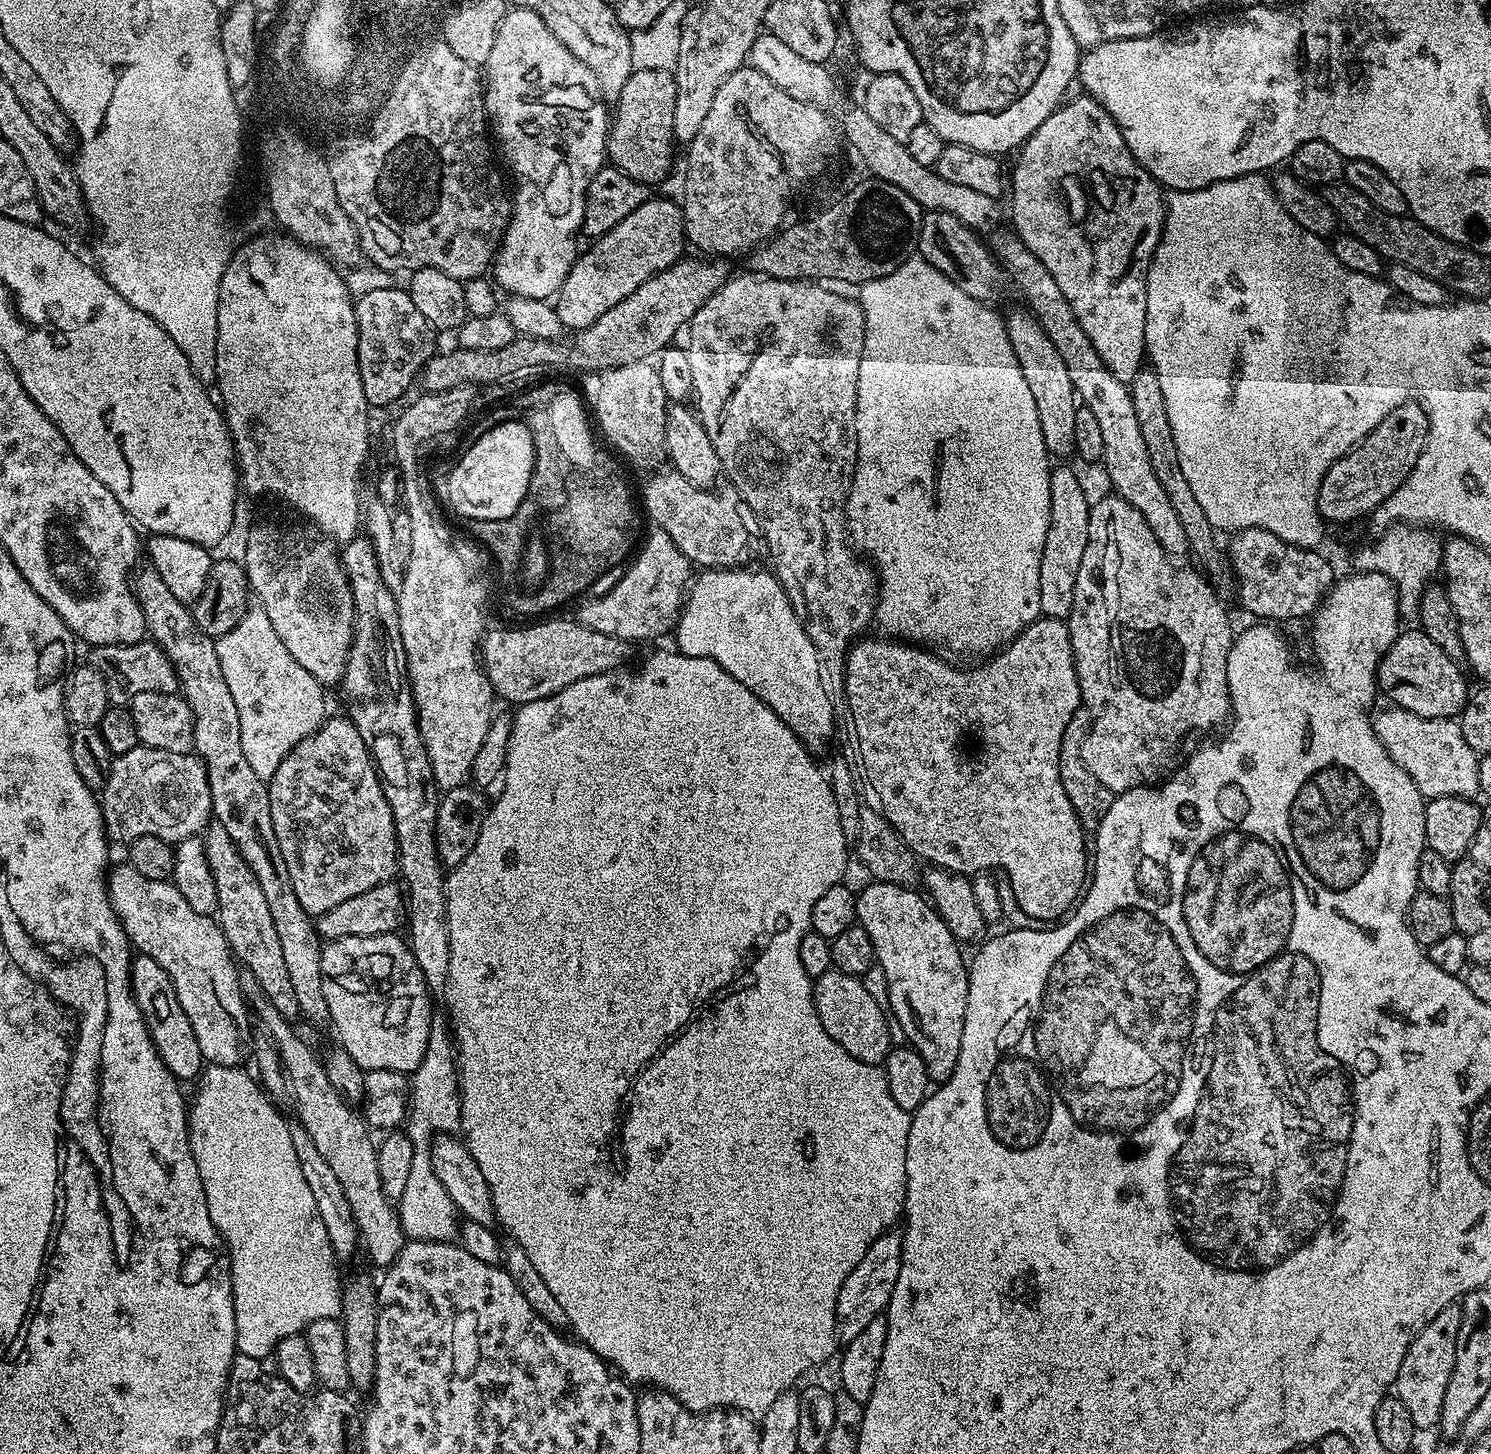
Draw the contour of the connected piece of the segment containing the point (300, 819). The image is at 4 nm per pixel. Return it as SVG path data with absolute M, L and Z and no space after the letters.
M347 715L325 719L320 729L298 742L298 746L282 758L267 786L278 850L282 850L282 862L286 862L294 894L298 894L298 902L302 902L302 910L306 910L309 916L315 918L326 914L326 910L334 910L334 906L365 890L389 883L397 875L394 814L390 802L386 802L372 754Z

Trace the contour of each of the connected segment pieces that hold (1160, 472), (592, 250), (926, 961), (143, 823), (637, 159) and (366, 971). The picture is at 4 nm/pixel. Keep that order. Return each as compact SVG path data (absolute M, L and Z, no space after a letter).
M1142 368L1138 375L1132 380L1130 385L1134 412L1138 417L1139 430L1142 438L1146 441L1146 450L1149 451L1150 466L1153 467L1154 474L1157 475L1158 482L1162 485L1162 490L1166 493L1166 498L1170 501L1170 506L1174 509L1174 514L1178 516L1182 530L1185 531L1189 553L1196 556L1200 562L1199 567L1208 577L1208 582L1215 592L1215 596L1225 604L1230 604L1237 599L1238 585L1233 574L1231 565L1227 561L1227 555L1218 548L1216 542L1216 529L1213 527L1206 514L1203 513L1202 506L1190 489L1190 484L1182 473L1181 463L1178 462L1177 447L1174 445L1173 431L1170 430L1169 415L1166 414L1165 399L1162 395L1162 386L1159 385L1156 372L1150 368Z
M649 198L645 204L638 206L630 214L626 214L626 218L622 218L622 222L618 222L609 232L595 237L589 244L592 245L585 252L583 249L577 255L568 276L554 297L557 316L568 330L579 330L598 322L598 318L602 318L606 310L618 306L622 298L630 298L630 294L634 294L634 290L638 290L642 282L666 270L685 255L684 209L677 201L675 204L672 200Z
M868 882L856 898L856 919L870 934L876 964L886 974L891 1015L902 1024L907 1043L926 1062L929 1081L939 1086L954 1074L958 1050L962 1050L969 965L944 919L916 890L903 884Z
M143 746L126 750L126 754L113 759L99 802L104 809L104 831L108 839L115 843L117 840L121 846L127 846L143 836L162 838L168 844L175 846L186 838L200 836L213 819L208 767L192 752L174 754L170 750Z
M638 68L626 78L626 86L622 86L622 94L614 102L606 156L611 167L625 172L639 184L655 186L659 180L667 178L672 168L675 93L676 78L671 71Z
M399 935L371 936L370 938L342 938L323 945L322 994L326 994L326 1006L330 1006L330 1024L336 1027L339 1047L354 1058L354 1062L369 1072L394 1070L411 1074L426 1054L430 1038L430 1026L434 1009L433 997L424 981L422 970L415 961L409 945Z

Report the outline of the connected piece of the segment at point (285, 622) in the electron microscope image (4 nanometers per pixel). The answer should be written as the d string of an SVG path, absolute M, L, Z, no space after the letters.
M300 524L293 528L254 525L244 544L242 563L249 589L265 608L270 626L282 638L282 646L290 650L294 662L310 670L319 684L336 686L344 677L348 651L352 649L356 607L337 545L319 528Z

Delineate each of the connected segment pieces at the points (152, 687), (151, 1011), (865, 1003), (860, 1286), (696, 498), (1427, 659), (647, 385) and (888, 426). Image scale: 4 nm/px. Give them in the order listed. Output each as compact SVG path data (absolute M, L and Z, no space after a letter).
M145 638L136 644L97 644L89 647L87 651L86 664L105 680L105 689L113 705L127 705L134 694L180 692L180 682L176 678L176 671L170 658L166 658L164 651L152 643L151 639Z
M133 955L132 996L136 1000L138 1010L144 1016L150 1038L162 1058L162 1062L170 1070L170 1074L181 1082L195 1081L199 1077L206 1061L202 1050L198 1050L198 1038L194 1038L194 1026L190 1026L190 1018L186 1018L186 1010L182 1010L182 1002L178 1002L178 994L174 994L174 982L170 982L170 974L158 966L158 962L149 956Z
M831 971L815 977L812 985L814 1006L826 1034L834 1038L854 1058L867 1064L883 1065L893 1046L890 1042L889 1013L870 996L860 978L844 972Z
M899 1231L883 1232L876 1241L862 1254L862 1262L850 1270L850 1278L842 1282L842 1290L836 1303L836 1326L841 1341L847 1342L858 1338L870 1322L874 1322L887 1309L898 1282L898 1270L902 1266L903 1235Z
M675 470L667 471L660 472L645 482L642 508L643 511L644 508L648 511L655 527L670 534L674 546L678 546L678 550L686 554L690 563L704 570L742 568L756 562L752 560L758 559L760 555L765 555L766 545L763 539L756 537L755 540L748 536L742 501L735 491L727 490L721 496L715 496L715 491L694 486Z
M1404 630L1396 637L1396 641L1390 646L1388 653L1380 659L1380 665L1376 671L1376 682L1379 691L1383 695L1385 692L1392 699L1389 701L1395 707L1406 710L1410 714L1418 714L1418 718L1451 720L1459 717L1470 699L1470 687L1468 688L1467 682L1464 681L1465 669L1463 667L1460 669L1460 667L1461 665L1457 661L1450 658L1450 654L1446 654L1446 650L1442 650L1442 646L1436 645L1424 632Z
M639 360L626 366L608 368L599 373L598 380L600 385L596 388L594 420L598 428L600 423L602 436L604 431L603 439L608 439L609 445L616 444L615 451L625 452L632 460L640 459L644 464L652 464L660 459L663 461L666 456L664 432L668 429L670 401L666 390L662 390L655 363L652 360Z
M913 258L902 262L898 270L886 274L882 278L874 278L870 282L859 285L858 303L864 312L866 330L864 331L864 349L862 350L862 362L858 366L858 402L856 403L856 472L852 475L852 488L848 492L848 507L846 509L846 531L857 553L863 554L869 561L874 562L878 577L878 595L876 598L875 623L880 623L880 628L885 637L895 638L901 642L911 642L916 646L936 646L941 644L944 648L953 648L956 652L984 652L992 654L1003 649L1011 642L1023 628L1029 628L1035 620L1041 619L1042 613L1038 594L1038 574L1042 566L1042 554L1046 542L1046 530L1050 526L1050 474L1052 468L1050 453L1044 447L1042 438L1042 425L1038 423L1038 406L1034 406L1034 398L1030 395L1030 389L1026 386L1026 378L1022 375L1022 366L1018 366L1018 358L1014 358L1014 346L1010 346L1010 338L1004 329L1001 313L996 313L995 307L989 306L985 301L970 298L966 290L959 288L953 280L946 278L942 270L934 270L930 262L922 258Z

